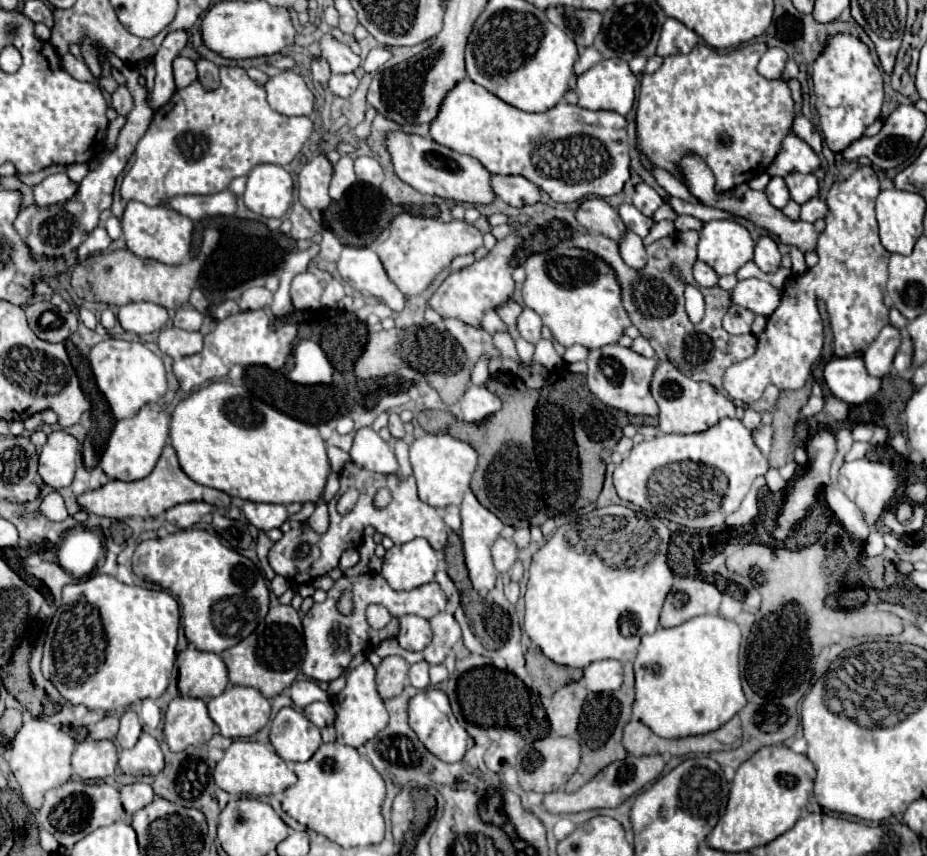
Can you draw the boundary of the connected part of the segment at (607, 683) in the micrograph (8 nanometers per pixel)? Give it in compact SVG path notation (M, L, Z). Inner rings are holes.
M616 660L592 662L584 668L584 682L592 692L614 692L622 684L622 664Z

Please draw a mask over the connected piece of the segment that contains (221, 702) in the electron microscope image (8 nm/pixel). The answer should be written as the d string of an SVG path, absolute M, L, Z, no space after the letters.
M228 686L224 694L208 700L210 718L226 738L248 738L270 720L270 700L248 686Z

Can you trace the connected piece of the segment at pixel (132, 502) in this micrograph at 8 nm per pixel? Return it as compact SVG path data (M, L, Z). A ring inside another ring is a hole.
M170 444L164 446L164 452L160 456L160 460L156 462L154 470L142 478L142 480L132 480L132 482L120 482L120 480L108 480L104 486L96 488L96 490L88 490L84 494L78 496L78 504L82 510L90 512L90 514L98 514L98 516L106 516L112 520L124 520L130 516L142 516L142 518L156 518L162 512L166 512L168 508L182 504L182 502L192 502L192 500L202 500L208 504L214 504L218 508L228 508L230 506L230 496L226 492L220 492L216 488L208 488L208 486L200 486L198 482L190 480L184 470L178 464L176 458L176 450L172 450Z

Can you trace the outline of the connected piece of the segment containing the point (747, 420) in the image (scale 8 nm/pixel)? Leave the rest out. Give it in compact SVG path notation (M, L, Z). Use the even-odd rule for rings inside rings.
M746 408L742 422L744 422L744 426L746 426L748 430L754 430L754 428L762 422L762 416L760 416L760 412L756 412L756 410L752 410L752 408Z

